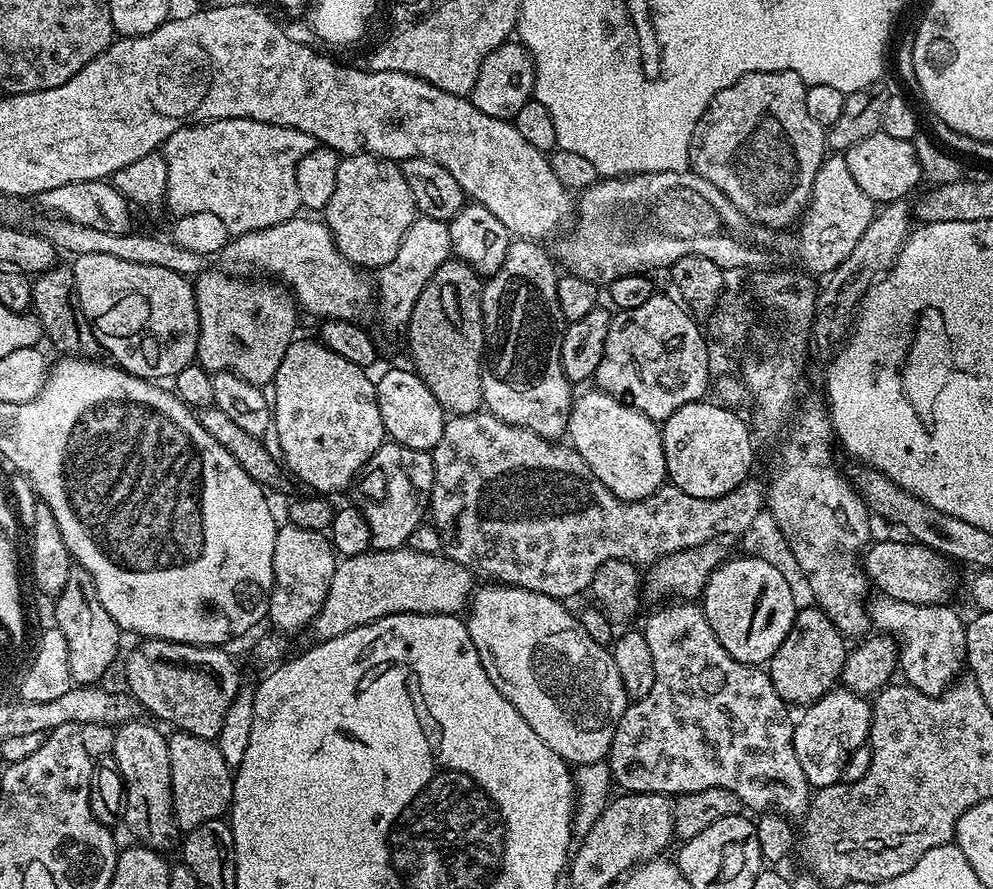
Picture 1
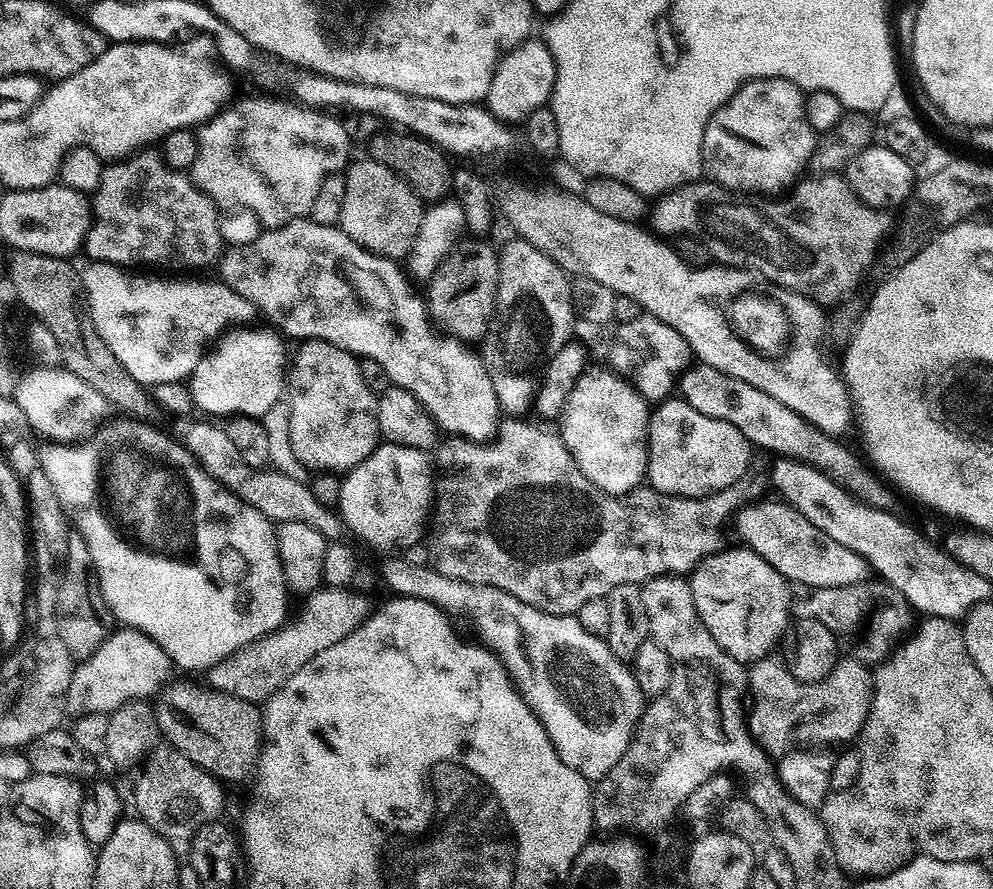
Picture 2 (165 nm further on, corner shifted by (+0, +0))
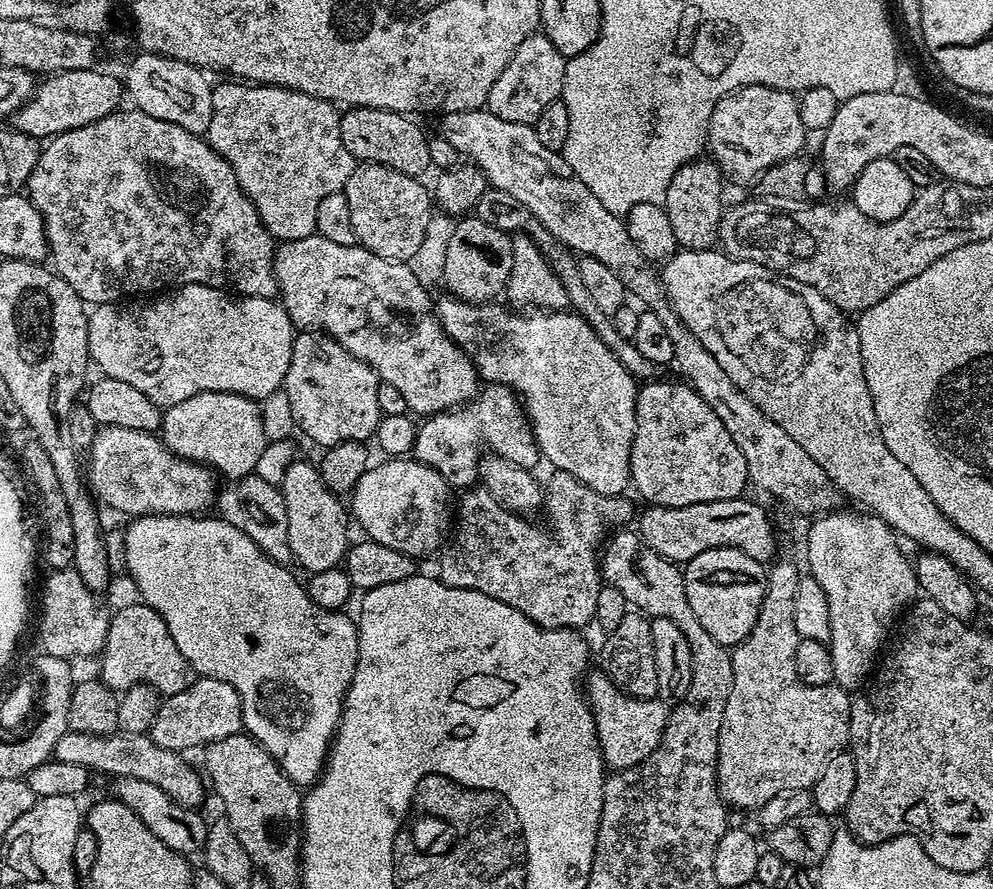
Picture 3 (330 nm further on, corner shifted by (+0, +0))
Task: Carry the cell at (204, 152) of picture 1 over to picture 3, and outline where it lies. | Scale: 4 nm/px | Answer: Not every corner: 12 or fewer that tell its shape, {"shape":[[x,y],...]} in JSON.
{"shape":[[213,87],[206,139],[277,241],[316,235],[357,160],[294,88]]}

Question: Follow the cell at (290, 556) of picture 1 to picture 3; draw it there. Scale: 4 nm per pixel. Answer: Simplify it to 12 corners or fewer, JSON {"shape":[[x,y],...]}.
{"shape":[[296,458],[278,487],[292,560],[308,574],[341,567],[345,501]]}

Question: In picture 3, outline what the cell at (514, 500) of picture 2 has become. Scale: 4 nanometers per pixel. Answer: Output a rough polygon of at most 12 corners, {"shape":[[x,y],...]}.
{"shape":[[551,473],[552,532],[483,486],[460,500],[438,579],[543,628],[596,619],[623,495]]}

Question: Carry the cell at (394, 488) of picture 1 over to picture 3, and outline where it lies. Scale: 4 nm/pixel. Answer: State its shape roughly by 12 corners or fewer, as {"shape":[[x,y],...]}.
{"shape":[[411,457],[371,465],[350,493],[369,539],[413,559],[452,526],[452,488]]}

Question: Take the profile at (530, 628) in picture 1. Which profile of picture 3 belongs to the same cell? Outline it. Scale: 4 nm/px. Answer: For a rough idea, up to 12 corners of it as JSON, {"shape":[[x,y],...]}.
{"shape":[[601,670],[586,699],[609,769],[633,768],[662,742],[669,705],[620,689]]}

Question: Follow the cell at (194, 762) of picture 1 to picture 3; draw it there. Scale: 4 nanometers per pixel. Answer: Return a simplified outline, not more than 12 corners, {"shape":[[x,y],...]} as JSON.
{"shape":[[69,730],[54,759],[199,809],[205,777],[148,734]]}

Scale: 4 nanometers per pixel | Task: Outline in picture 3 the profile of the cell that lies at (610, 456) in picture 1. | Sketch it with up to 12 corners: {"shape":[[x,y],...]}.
{"shape":[[444,294],[481,381],[598,494],[632,475],[637,381],[575,312]]}

